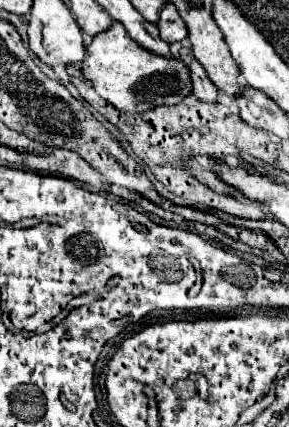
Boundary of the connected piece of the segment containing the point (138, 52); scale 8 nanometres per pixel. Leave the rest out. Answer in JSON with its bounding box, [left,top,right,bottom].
[80,21,192,113]

